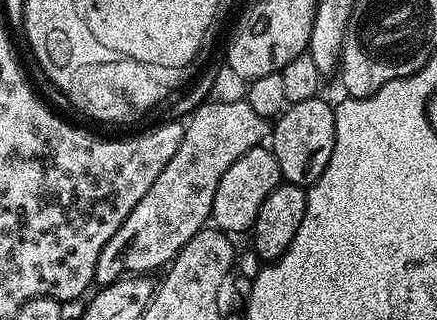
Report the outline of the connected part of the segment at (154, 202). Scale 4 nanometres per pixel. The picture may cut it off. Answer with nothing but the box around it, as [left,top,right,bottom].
[95,100,273,287]

